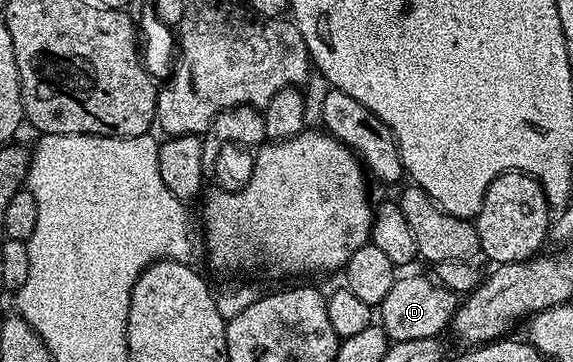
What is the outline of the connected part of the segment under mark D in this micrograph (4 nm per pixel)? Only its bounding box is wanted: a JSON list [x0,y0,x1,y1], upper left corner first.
[378,274,458,343]

